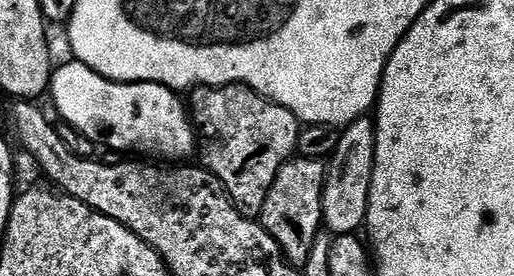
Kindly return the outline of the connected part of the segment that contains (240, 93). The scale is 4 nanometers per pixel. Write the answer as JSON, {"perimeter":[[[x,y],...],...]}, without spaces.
{"perimeter":[[[229,84],[226,88],[195,88],[190,96],[193,97],[187,100],[187,111],[195,129],[195,144],[199,149],[199,156],[201,152],[200,163],[205,171],[219,178],[225,193],[239,211],[250,218],[260,217],[261,207],[265,205],[265,199],[279,170],[297,151],[297,116],[291,114],[291,110],[274,104],[266,96],[252,92],[244,84]]]}

